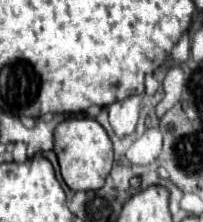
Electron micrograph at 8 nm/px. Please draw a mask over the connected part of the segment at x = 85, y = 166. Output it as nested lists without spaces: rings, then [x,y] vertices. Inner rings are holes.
[[[64,119],[54,129],[53,151],[60,163],[64,183],[72,191],[96,191],[112,169],[112,141],[96,119]]]

